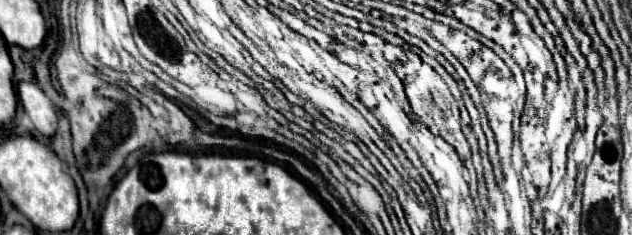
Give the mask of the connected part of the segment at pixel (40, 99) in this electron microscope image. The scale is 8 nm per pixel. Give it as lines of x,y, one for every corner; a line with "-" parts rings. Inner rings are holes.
20,82
18,96
20,96
20,102
22,102
26,114
34,122
36,130
44,136
54,136
56,126
58,126
58,116
56,116
54,104
40,90
40,86
36,82

